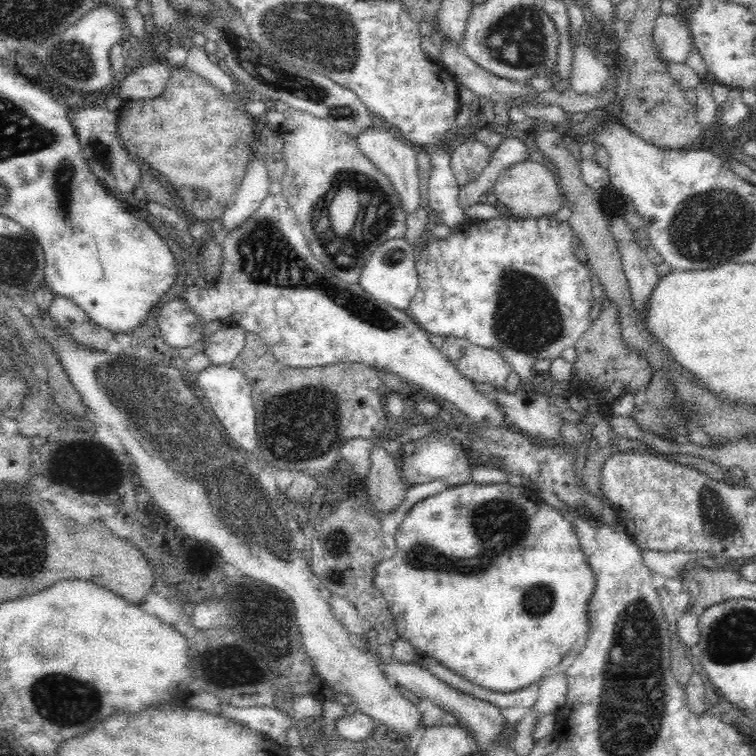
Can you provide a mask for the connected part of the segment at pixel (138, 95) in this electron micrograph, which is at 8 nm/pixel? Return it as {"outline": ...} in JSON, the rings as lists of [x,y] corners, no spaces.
{"outline":[[[160,60],[148,65],[132,65],[120,84],[120,96],[124,100],[151,99],[160,96],[166,90],[166,84],[174,68]]]}

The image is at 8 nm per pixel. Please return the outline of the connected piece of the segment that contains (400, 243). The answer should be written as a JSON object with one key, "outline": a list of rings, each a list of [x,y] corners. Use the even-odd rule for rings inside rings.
{"outline":[[[403,237],[393,238],[376,247],[363,267],[359,283],[366,294],[392,305],[398,310],[406,311],[418,290],[417,259],[415,247],[406,243]]]}

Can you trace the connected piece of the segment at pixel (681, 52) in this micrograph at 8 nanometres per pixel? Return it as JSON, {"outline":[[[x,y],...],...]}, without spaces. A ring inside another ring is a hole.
{"outline":[[[661,12],[652,34],[654,45],[658,47],[658,55],[664,61],[684,63],[687,60],[693,40],[684,16]]]}

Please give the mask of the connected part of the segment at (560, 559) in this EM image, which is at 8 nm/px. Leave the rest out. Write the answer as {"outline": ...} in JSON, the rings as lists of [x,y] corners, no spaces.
{"outline":[[[464,484],[454,486],[450,490],[430,495],[408,511],[399,524],[395,534],[396,552],[390,559],[378,563],[373,570],[372,582],[376,590],[380,591],[389,606],[389,611],[394,616],[397,636],[412,643],[419,656],[434,658],[444,668],[452,670],[462,678],[477,684],[492,692],[516,692],[528,688],[534,682],[539,683],[544,678],[546,670],[556,668],[580,637],[586,637],[588,630],[588,599],[595,589],[595,578],[592,569],[587,563],[587,557],[580,549],[579,536],[573,524],[566,520],[564,515],[556,511],[544,500],[530,502],[526,488],[516,488],[510,484]]]}

